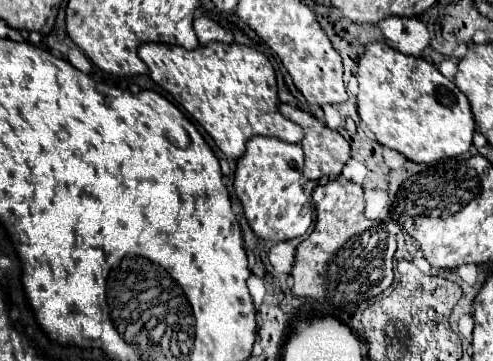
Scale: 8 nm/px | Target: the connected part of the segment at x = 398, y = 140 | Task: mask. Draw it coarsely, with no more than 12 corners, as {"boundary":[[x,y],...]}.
{"boundary":[[385,42],[359,60],[377,142],[431,164],[465,154],[467,96]]}

